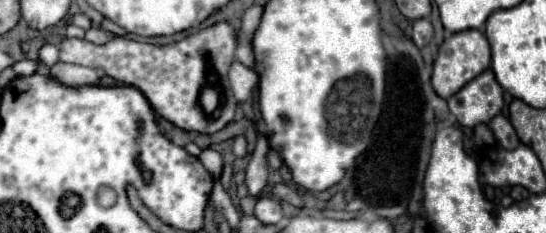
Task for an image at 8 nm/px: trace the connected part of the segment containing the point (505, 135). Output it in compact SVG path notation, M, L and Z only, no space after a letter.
M495 115L491 121L489 121L489 127L491 131L495 133L495 139L499 141L499 145L503 149L515 149L519 145L519 137L515 135L515 129L513 125L509 123L507 117L503 115Z

